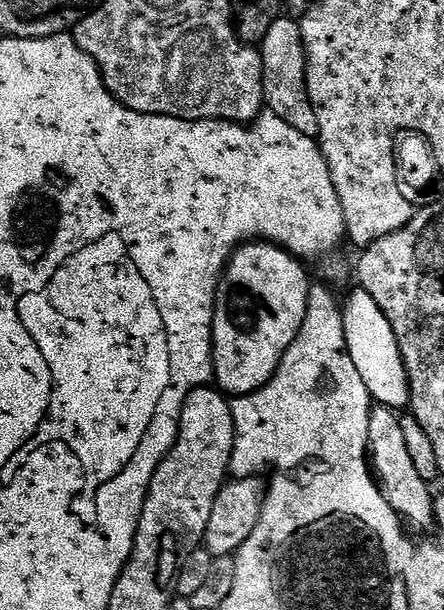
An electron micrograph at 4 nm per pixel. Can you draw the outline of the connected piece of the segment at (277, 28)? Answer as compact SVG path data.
M277 16L270 24L264 41L259 43L262 60L262 88L264 89L265 107L278 120L286 120L290 128L298 128L306 136L316 138L319 135L318 116L312 107L306 84L306 52L297 19L291 16Z

